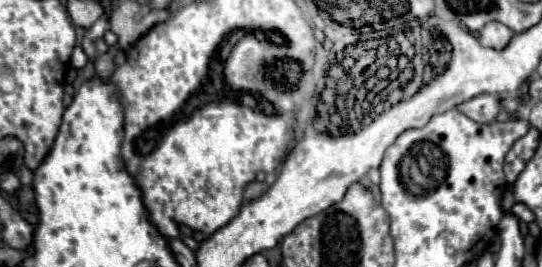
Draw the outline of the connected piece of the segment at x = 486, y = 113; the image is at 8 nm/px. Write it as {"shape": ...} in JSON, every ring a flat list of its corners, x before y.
{"shape":[[483,94,477,96,473,100,463,102,461,106,457,106,463,114,467,114,471,120,479,122,479,124,491,124,497,120,499,112,503,110,501,106,501,98,499,96,491,96,491,94]]}

